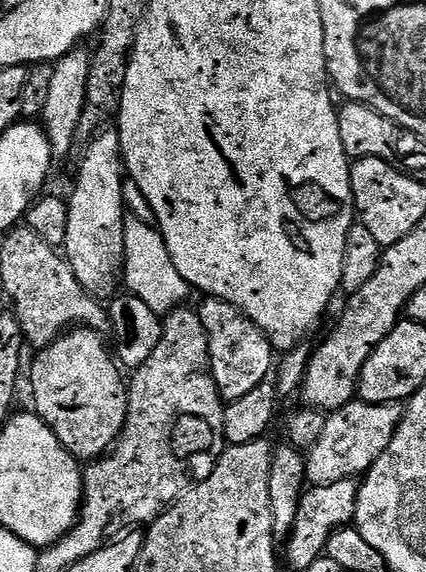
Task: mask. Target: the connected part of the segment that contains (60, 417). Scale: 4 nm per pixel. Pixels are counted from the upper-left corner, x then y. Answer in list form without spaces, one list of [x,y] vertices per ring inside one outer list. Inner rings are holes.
[[[91,328],[64,332],[50,348],[40,349],[34,355],[37,357],[33,365],[27,368],[36,415],[81,462],[92,462],[106,455],[121,437],[127,418],[127,384],[117,373],[119,364],[114,353],[105,349],[105,338]]]

